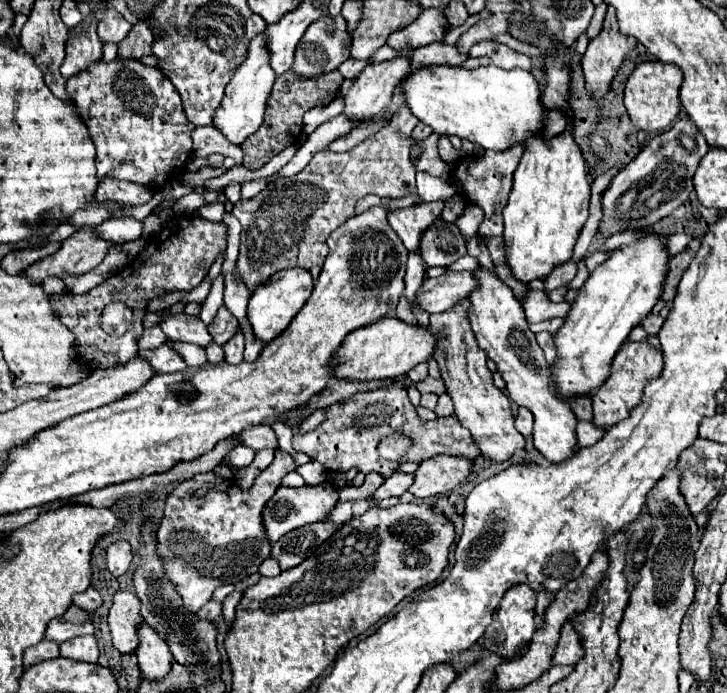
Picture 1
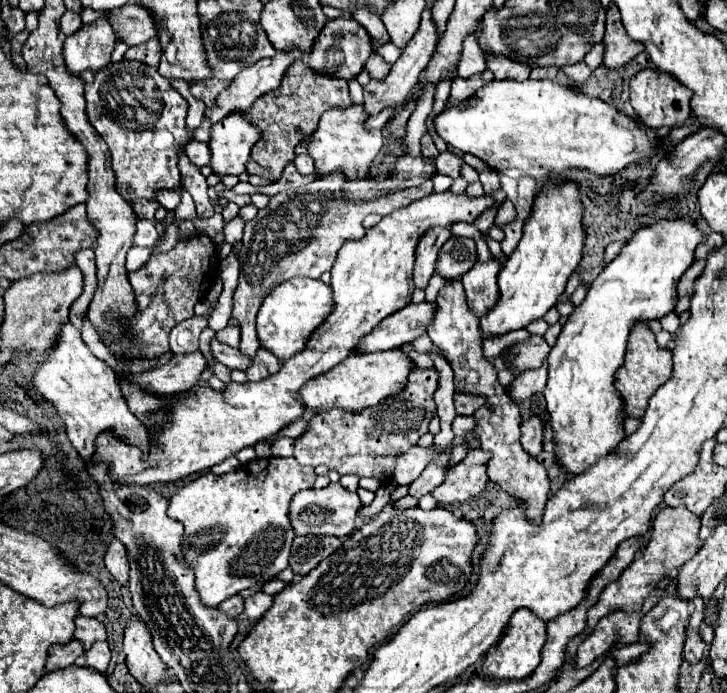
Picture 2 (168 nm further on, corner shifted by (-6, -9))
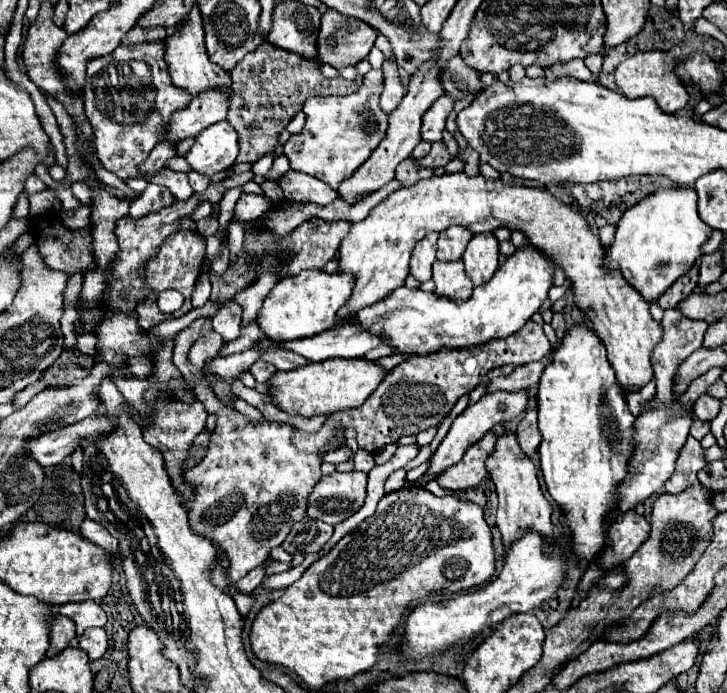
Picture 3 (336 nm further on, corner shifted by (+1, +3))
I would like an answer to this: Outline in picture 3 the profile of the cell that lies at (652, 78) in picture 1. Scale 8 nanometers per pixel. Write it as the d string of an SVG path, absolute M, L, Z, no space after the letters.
M661 50L639 52L639 54L623 60L623 64L619 64L619 68L615 70L615 82L621 90L621 94L625 94L627 98L653 96L663 112L673 114L681 108L685 108L685 104L689 102L689 94L687 94L685 86L681 84L679 76L675 76L675 64L677 62L669 52L661 52Z

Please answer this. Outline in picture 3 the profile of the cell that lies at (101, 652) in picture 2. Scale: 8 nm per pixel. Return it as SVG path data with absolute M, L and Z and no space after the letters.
M87 628L81 636L71 640L71 646L85 650L91 660L97 660L105 654L105 650L109 646L107 632L105 632L105 628Z

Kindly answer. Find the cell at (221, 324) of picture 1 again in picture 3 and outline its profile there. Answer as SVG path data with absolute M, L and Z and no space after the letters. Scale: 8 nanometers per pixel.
M237 302L225 304L219 308L219 312L211 318L213 320L213 330L219 332L227 342L239 338L239 326L241 326L241 316L243 308Z

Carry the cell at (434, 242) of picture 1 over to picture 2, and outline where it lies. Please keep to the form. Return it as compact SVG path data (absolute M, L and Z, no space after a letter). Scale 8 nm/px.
M450 236L438 252L436 274L458 280L476 264L476 242L472 238Z

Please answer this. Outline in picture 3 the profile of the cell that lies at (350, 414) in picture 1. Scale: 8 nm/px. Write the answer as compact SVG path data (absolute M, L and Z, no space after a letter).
M529 320L521 330L515 332L515 336L507 336L507 340L491 340L491 344L483 344L483 348L463 348L463 352L435 352L431 356L407 358L387 372L383 382L365 400L363 406L331 414L325 426L315 434L295 430L295 446L303 448L305 452L315 452L315 448L323 448L333 442L333 428L343 424L345 428L353 426L357 430L357 442L361 448L377 454L385 444L399 440L399 436L415 436L421 430L439 426L443 418L453 410L453 404L463 394L475 390L483 376L493 368L501 368L505 364L529 364L541 360L549 352L551 344L543 334L542 326Z

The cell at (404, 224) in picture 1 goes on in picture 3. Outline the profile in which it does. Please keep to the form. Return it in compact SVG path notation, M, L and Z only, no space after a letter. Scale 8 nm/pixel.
M431 232L429 236L425 236L415 246L413 256L411 256L411 274L419 282L431 280L431 266L435 262L435 252L437 252L437 234L435 232Z

